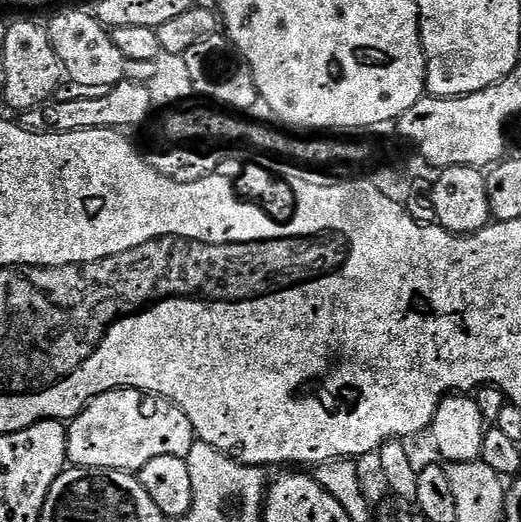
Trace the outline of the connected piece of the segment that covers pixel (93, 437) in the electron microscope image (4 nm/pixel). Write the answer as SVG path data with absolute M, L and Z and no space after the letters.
M114 388L111 392L100 394L86 405L79 416L69 421L68 431L68 460L76 468L107 468L117 472L137 474L141 472L152 458L180 458L185 460L187 454L196 443L192 430L192 422L174 405L172 400L162 396L152 396L148 392L138 392L134 388Z

